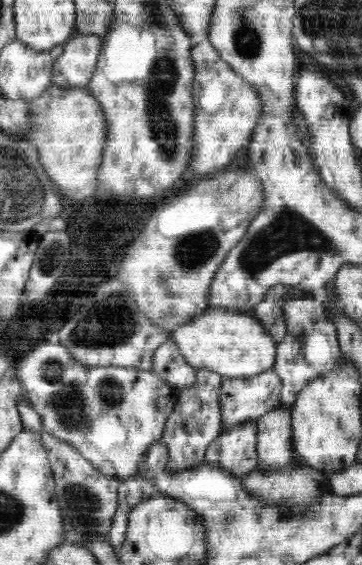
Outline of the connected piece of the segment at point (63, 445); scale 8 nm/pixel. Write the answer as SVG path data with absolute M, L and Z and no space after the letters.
M47 433L41 434L40 439L47 450L51 474L55 481L55 499L61 507L65 542L86 547L93 536L101 536L110 540L111 522L118 507L118 484L120 482L103 475L75 447L71 446L71 443Z

